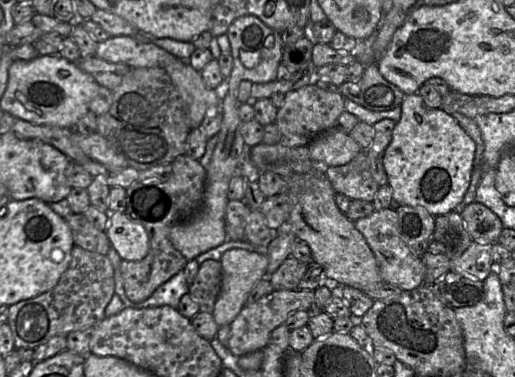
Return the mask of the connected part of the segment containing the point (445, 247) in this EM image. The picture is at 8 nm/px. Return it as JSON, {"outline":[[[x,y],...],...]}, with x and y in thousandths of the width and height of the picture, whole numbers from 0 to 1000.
{"outline":[[[880,557],[868,568],[845,573],[845,605],[831,668],[864,674],[880,687],[895,679],[917,639],[893,562]]]}

